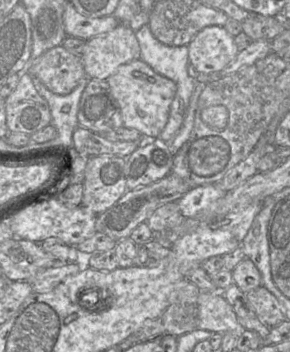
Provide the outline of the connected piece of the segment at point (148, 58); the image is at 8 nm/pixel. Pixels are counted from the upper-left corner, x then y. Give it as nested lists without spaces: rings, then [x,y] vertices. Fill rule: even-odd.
[[[148,24],[138,29],[135,35],[140,46],[140,60],[145,62],[158,74],[172,80],[177,86],[176,95],[170,105],[168,121],[158,136],[158,138],[166,142],[181,128],[188,110],[190,97],[196,84],[196,80],[189,76],[187,70],[189,65],[188,47],[187,45],[168,46],[161,43],[154,37]]]

